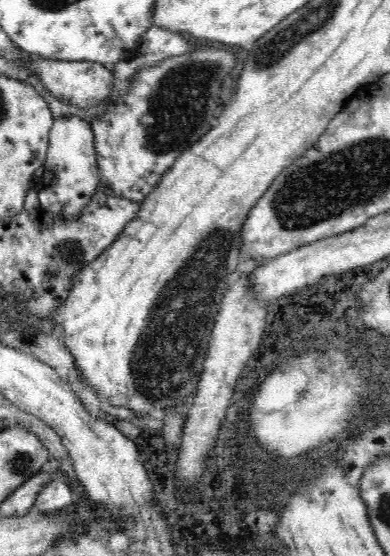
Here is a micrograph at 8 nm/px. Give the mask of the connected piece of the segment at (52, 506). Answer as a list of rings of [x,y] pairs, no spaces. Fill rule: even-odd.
[[[55,475],[37,494],[36,506],[43,514],[58,514],[63,508],[72,504],[72,490],[62,476]]]

